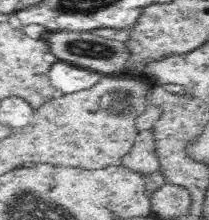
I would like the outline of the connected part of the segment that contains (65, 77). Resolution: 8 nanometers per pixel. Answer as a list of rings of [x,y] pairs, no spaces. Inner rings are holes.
[[[57,59],[56,63],[51,64],[51,67],[48,77],[57,94],[68,94],[88,89],[96,85],[104,75],[104,73],[84,69],[61,59]]]

